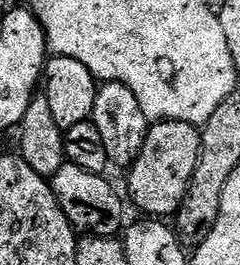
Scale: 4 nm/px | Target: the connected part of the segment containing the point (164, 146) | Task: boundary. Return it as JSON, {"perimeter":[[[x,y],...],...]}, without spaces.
{"perimeter":[[[156,122],[146,133],[144,148],[140,148],[140,156],[129,167],[130,198],[143,210],[143,215],[153,216],[158,220],[166,220],[177,215],[180,204],[188,192],[188,184],[192,180],[192,172],[196,172],[196,164],[202,151],[201,129],[187,122]]]}

